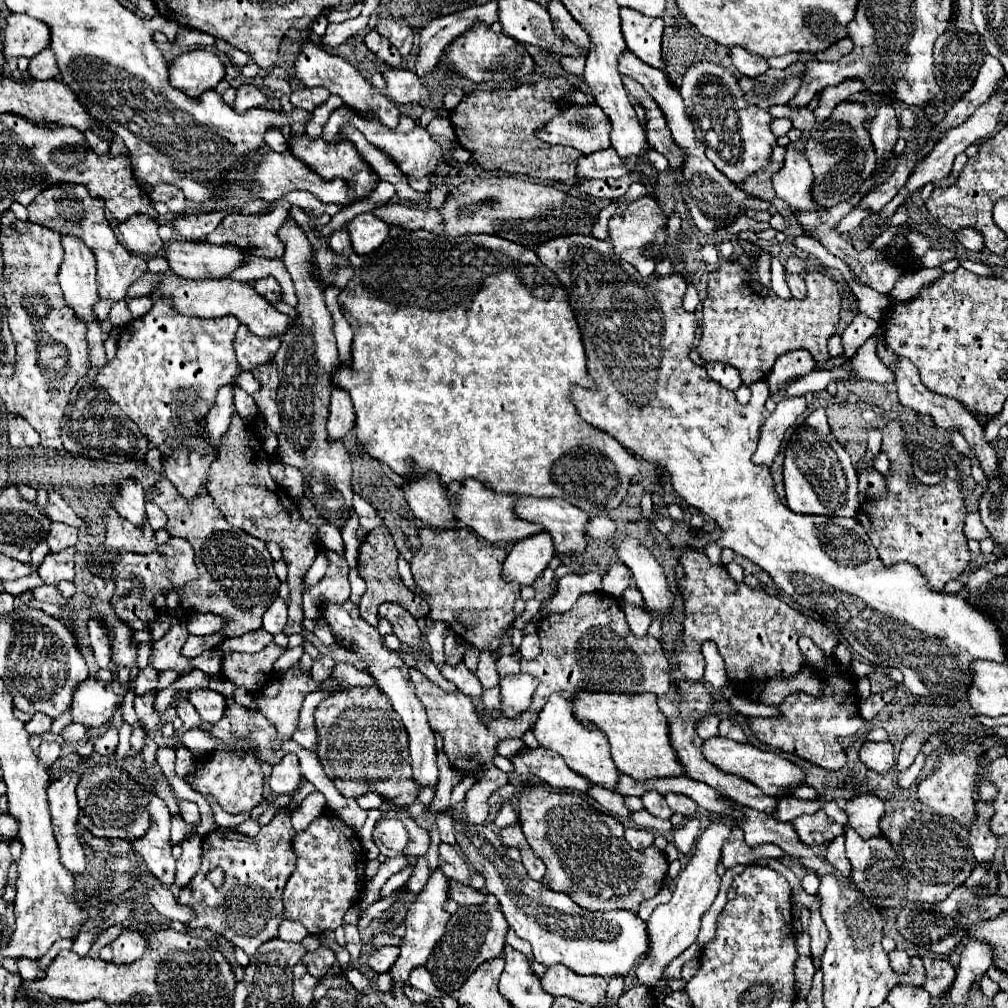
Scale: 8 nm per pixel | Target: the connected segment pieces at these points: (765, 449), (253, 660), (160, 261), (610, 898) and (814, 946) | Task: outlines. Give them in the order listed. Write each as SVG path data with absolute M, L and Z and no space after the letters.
M791 397L789 401L781 401L777 405L777 409L765 419L765 423L761 427L761 439L759 439L759 447L753 455L753 463L763 465L763 467L773 465L773 459L781 449L785 431L799 419L799 415L805 409L807 409L805 397Z
M269 643L259 653L227 653L223 657L223 675L235 683L237 687L245 687L251 693L257 693L265 681L265 677L271 675L273 663L283 655L285 649Z
M163 255L149 257L149 261L147 261L147 271L151 271L151 273L167 273L167 271L169 271L167 259L165 259Z
M527 785L519 791L519 825L533 853L547 865L543 885L569 895L589 911L627 909L637 913L645 899L663 887L667 859L655 847L635 851L625 843L623 825L603 813L587 797L549 791L541 785Z
M819 899L811 905L811 919L809 919L809 935L811 935L811 957L821 957L827 945L827 927L821 921L819 913Z

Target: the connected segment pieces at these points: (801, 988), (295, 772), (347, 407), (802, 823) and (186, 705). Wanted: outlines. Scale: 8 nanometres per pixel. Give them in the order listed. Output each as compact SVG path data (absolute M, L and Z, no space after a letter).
M799 957L797 963L795 963L795 979L797 979L797 995L801 999L805 999L809 995L809 989L811 989L811 981L813 981L813 975L815 975L815 967L813 967L813 961L809 957Z
M289 753L273 767L273 773L269 777L269 787L275 795L293 795L303 783L301 767L297 761L297 755Z
M335 389L331 393L331 413L327 421L327 431L331 441L345 437L345 433L351 431L353 427L355 427L355 409L349 399L349 393Z
M823 809L813 815L801 815L801 817L793 819L791 823L793 823L799 839L811 847L813 845L827 845L835 837L845 835L845 825L839 825L833 819L829 819Z
M177 699L175 701L175 711L183 719L182 728L176 730L173 734L173 738L180 742L185 731L189 731L193 727L201 727L201 717L197 715L197 711L193 709L193 705L187 699Z

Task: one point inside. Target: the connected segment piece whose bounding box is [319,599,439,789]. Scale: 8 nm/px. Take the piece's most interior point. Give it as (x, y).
(350, 630)

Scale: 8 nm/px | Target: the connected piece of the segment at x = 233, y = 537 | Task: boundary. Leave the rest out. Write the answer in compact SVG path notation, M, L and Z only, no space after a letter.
M165 477L153 485L151 501L167 513L169 535L189 541L195 551L197 579L177 589L181 595L177 611L179 621L187 621L197 613L219 615L225 621L225 627L221 629L225 639L261 629L263 613L269 609L279 589L279 579L273 573L273 559L265 543L221 519L221 513L213 507L209 495L185 499Z

